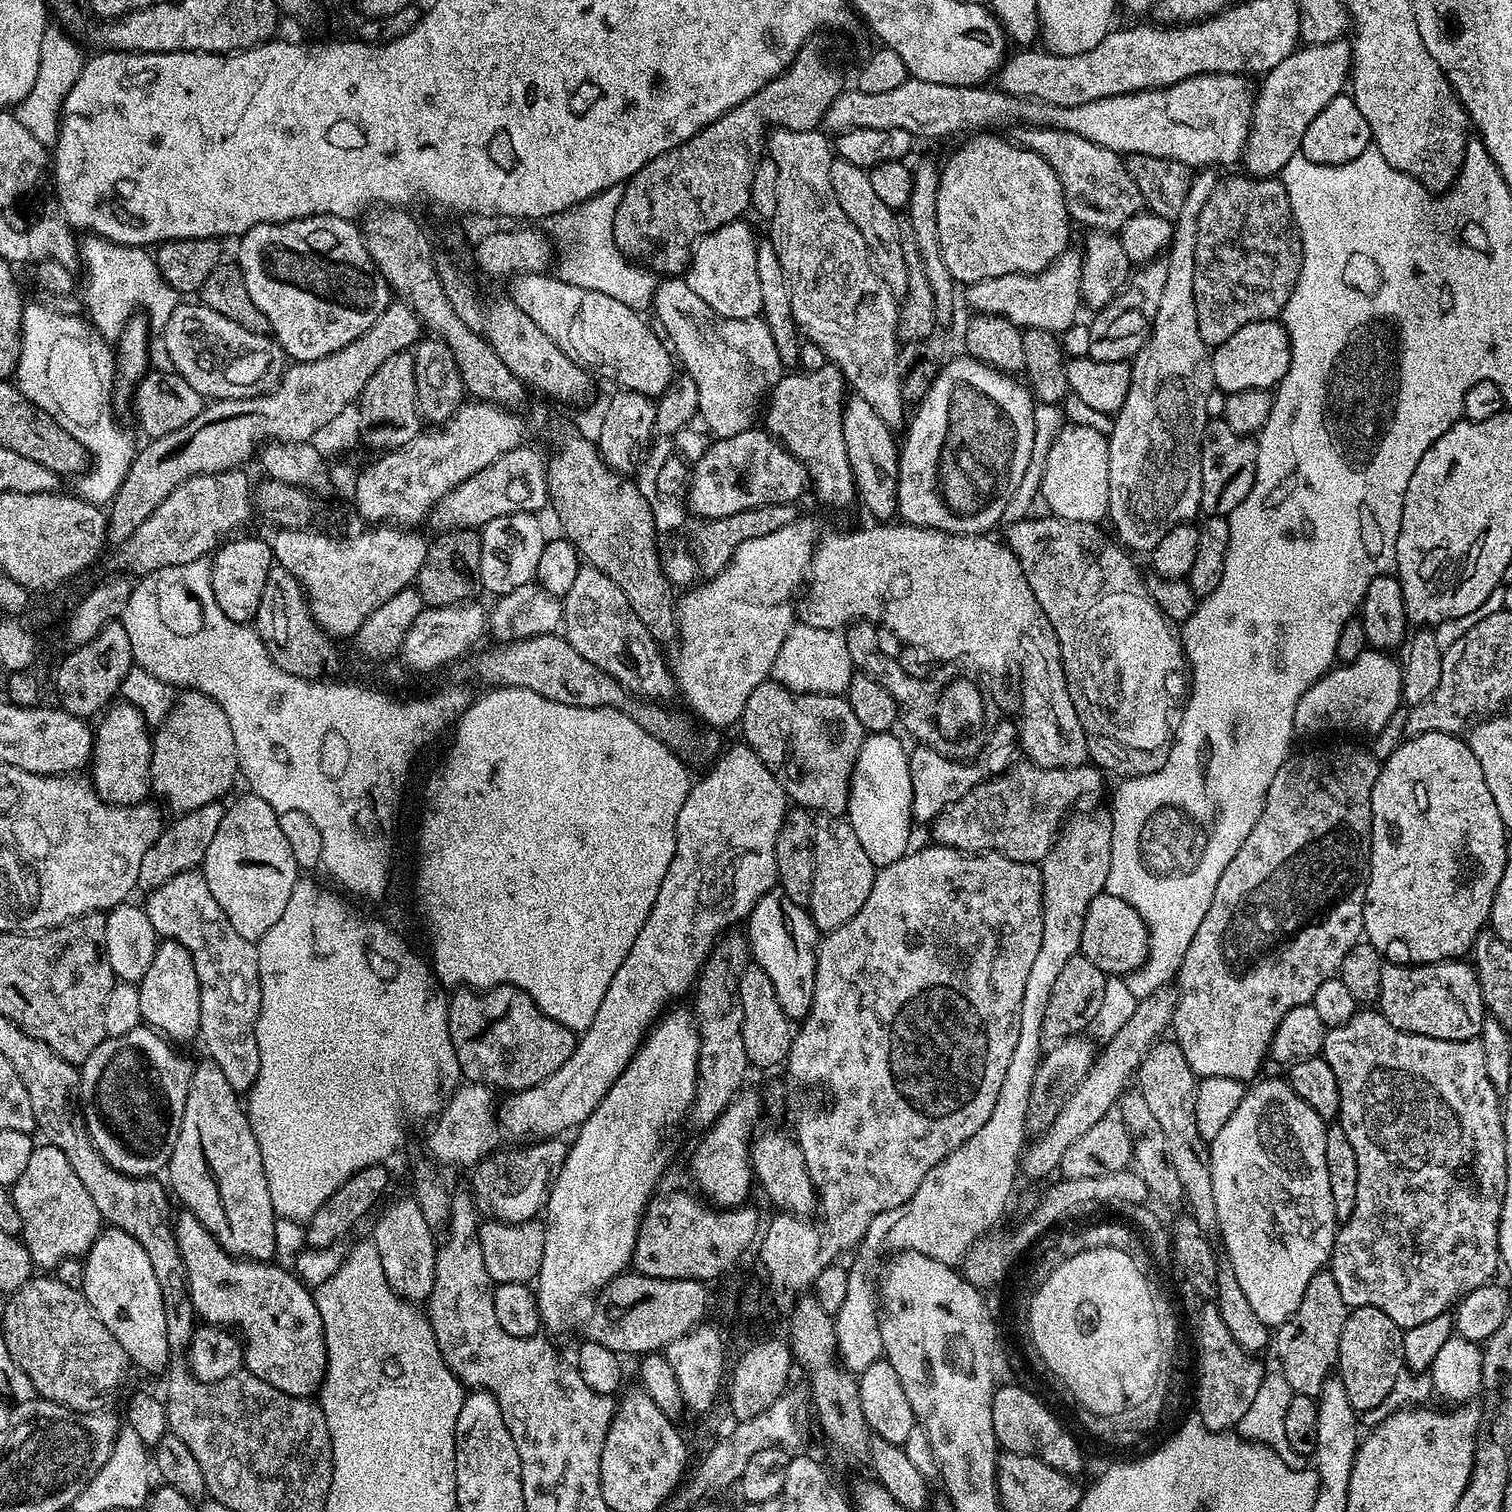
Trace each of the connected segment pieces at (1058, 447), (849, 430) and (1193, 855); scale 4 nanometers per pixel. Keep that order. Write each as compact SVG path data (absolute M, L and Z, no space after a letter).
M1065 423L1059 431L1058 438L1050 448L1046 467L1043 470L1042 486L1040 487L1041 501L1049 507L1053 516L1067 518L1070 521L1103 521L1109 510L1109 446L1107 435L1094 428L1084 425Z
M852 394L844 401L842 414L842 434L846 438L846 454L850 470L854 474L856 495L859 503L868 507L868 512L876 522L888 522L897 515L896 491L898 490L898 470L900 453L898 440L893 429L878 418L878 413L870 407L870 402L858 394Z
M1156 804L1144 820L1140 820L1140 828L1136 828L1136 860L1140 860L1140 868L1152 876L1152 880L1184 880L1184 876L1192 876L1200 864L1204 864L1204 852L1208 852L1208 844L1212 844L1212 832L1216 832L1216 812L1220 808L1196 808L1196 812L1188 812L1184 804Z

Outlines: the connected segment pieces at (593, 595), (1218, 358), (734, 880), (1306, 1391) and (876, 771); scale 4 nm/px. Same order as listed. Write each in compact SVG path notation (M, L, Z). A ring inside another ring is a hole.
M581 566L574 574L570 590L563 593L562 603L562 635L578 654L582 654L582 658L586 658L586 662L594 662L598 670L610 674L610 678L618 681L633 697L668 702L672 695L677 695L666 656L660 653L661 645L649 634L646 626L642 626L623 590L614 586L602 570Z
M1279 319L1250 322L1211 349L1212 383L1224 394L1254 388L1275 389L1286 370L1290 370L1291 353L1288 331Z
M737 742L736 745L733 746L733 748L728 748L725 747L723 751L721 751L720 755L716 757L714 763L711 765L712 768L709 770L708 773L705 774L704 777L701 778L700 781L693 783L691 787L689 787L688 793L686 794L686 802L682 802L682 810L678 810L678 822L676 823L676 845L674 846L674 858L670 862L670 866L666 870L666 878L662 878L662 886L658 886L658 898L654 898L654 906L650 910L650 914L646 918L646 922L642 926L642 930L638 930L638 938L634 938L634 946L630 946L630 950L626 954L626 958L622 958L622 966L618 966L618 970L614 970L614 978L610 978L610 986L606 986L606 994L602 998L602 1006L598 1006L598 1010L594 1014L594 1022L590 1022L590 1026L586 1029L584 1029L582 1035L577 1039L576 1042L576 1049L574 1050L574 1054L570 1054L570 1058L566 1058L566 1062L562 1062L562 1066L558 1066L558 1070L554 1070L554 1074L550 1074L550 1078L546 1078L542 1083L536 1084L533 1086L533 1088L527 1088L526 1090L522 1090L521 1092L513 1092L511 1095L507 1097L508 1101L505 1102L504 1105L501 1106L499 1105L498 1108L498 1124L501 1129L504 1128L506 1131L509 1132L510 1135L512 1136L517 1136L518 1141L520 1142L528 1142L528 1141L541 1141L547 1137L559 1137L561 1134L566 1134L564 1132L571 1133L573 1130L579 1129L580 1125L584 1123L584 1120L586 1118L590 1118L590 1114L594 1114L594 1110L598 1106L598 1102L602 1102L602 1098L606 1098L606 1090L610 1090L610 1086L614 1086L614 1082L618 1077L620 1077L620 1074L622 1070L627 1066L629 1061L632 1060L632 1056L634 1053L637 1052L637 1050L640 1048L640 1043L644 1041L645 1036L648 1035L648 1030L649 1028L652 1027L654 1021L671 1005L673 1002L671 1000L676 1000L679 998L679 996L684 996L693 991L696 978L700 974L701 968L703 968L704 963L707 962L708 960L708 955L711 954L712 952L712 947L716 945L716 941L720 939L721 936L724 935L725 932L729 931L733 926L739 925L736 924L739 922L744 922L747 921L748 915L754 910L754 906L758 902L758 898L762 898L762 894L766 894L767 892L773 891L777 887L778 881L776 879L776 839L778 838L778 830L782 830L782 822L784 821L784 816L788 812L788 809L790 807L790 801L787 796L787 794L784 793L782 790L782 786L778 782L778 778L774 778L774 774L770 774L770 770L768 769L767 766L765 766L764 763L760 761L759 758L757 758L754 753L752 752L752 749L748 747L747 744L743 742Z
M1321 1270L1306 1286L1302 1301L1292 1317L1277 1327L1274 1348L1276 1344L1280 1374L1286 1378L1295 1395L1313 1398L1319 1395L1321 1386L1331 1375L1331 1368L1333 1371L1337 1365L1338 1339L1348 1313L1349 1309L1342 1300L1332 1272Z
M873 732L865 735L858 750L856 765L852 767L852 783L848 785L848 810L846 819L858 837L862 850L870 857L870 862L877 870L898 862L909 851L908 839L912 836L914 821L912 819L912 787L910 786L909 749L892 732Z

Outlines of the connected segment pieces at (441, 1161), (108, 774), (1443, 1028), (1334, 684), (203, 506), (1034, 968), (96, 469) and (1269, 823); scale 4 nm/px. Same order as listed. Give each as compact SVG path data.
M471 1082L463 1086L457 1087L449 1095L453 1095L449 1100L447 1097L442 1111L435 1117L436 1125L428 1136L427 1155L440 1166L445 1166L444 1164L475 1166L497 1147L495 1144L498 1124L494 1119L494 1104L492 1108L493 1089L487 1084Z
M127 702L113 703L102 715L93 733L90 769L96 793L107 804L139 804L149 795L152 739L140 709Z
M1463 959L1440 960L1437 964L1404 964L1385 963L1382 970L1380 999L1378 1010L1394 1026L1403 1032L1418 1034L1426 1038L1439 1040L1475 1040L1480 1035L1486 1019L1484 995L1480 992L1480 982L1471 963Z
M1366 650L1356 660L1350 660L1333 667L1310 690L1298 698L1298 706L1294 710L1294 726L1296 732L1368 732L1375 734L1386 726L1386 718L1401 707L1401 665L1395 660L1395 655L1384 650Z
M229 470L202 474L182 482L126 538L122 543L115 545L112 560L121 568L124 574L143 578L152 572L163 572L174 568L195 565L204 555L215 553L225 538L231 537L235 528L240 528L248 519L254 516L254 488L248 485L248 476L244 470Z
M1080 812L1069 815L1065 819L1052 849L1044 855L1038 867L1042 886L1042 942L1038 945L1038 955L1030 966L1030 974L1026 978L1026 990L1022 993L1022 1010L1018 1018L1018 1042L1014 1045L1014 1054L1010 1054L1010 1066L1006 1066L1006 1076L1002 1078L1002 1090L998 1090L998 1098L994 1102L994 1114L986 1118L986 1126L978 1130L962 1146L958 1146L926 1178L922 1178L922 1186L914 1190L914 1194L902 1206L894 1206L894 1210L886 1210L870 1222L868 1232L864 1235L862 1248L870 1255L889 1250L898 1252L917 1252L926 1254L930 1258L938 1258L943 1264L959 1265L969 1246L979 1236L995 1229L1000 1215L1008 1208L1008 1199L1012 1196L1012 1187L1018 1177L1018 1157L1025 1149L1024 1126L1028 1120L1032 1102L1032 1082L1036 1067L1040 1065L1042 1055L1043 1018L1046 1002L1050 999L1050 992L1062 966L1072 956L1080 951L1082 938L1082 922L1086 918L1086 910L1090 902L1100 892L1104 891L1106 878L1110 874L1110 846L1112 845L1112 817L1104 812Z
M25 303L24 326L20 333L20 360L16 363L14 380L30 403L37 404L43 412L50 414L50 418L54 418L54 422L58 422L62 430L82 442L82 446L88 451L91 466L90 471L79 479L80 499L97 506L107 505L116 496L121 482L126 478L134 455L131 438L116 425L116 420L112 417L114 352L109 343L87 319L63 316L62 313L51 312L40 304Z
M1332 744L1329 748L1298 752L1289 755L1288 760L1282 762L1278 774L1274 774L1274 782L1270 782L1270 790L1264 799L1262 814L1258 814L1258 822L1254 822L1254 830L1246 834L1246 842L1238 846L1238 854L1234 854L1234 858L1230 858L1230 866L1222 870L1222 878L1218 878L1218 886L1214 886L1214 898L1210 898L1210 910L1206 910L1206 918L1202 918L1180 968L1174 973L1176 1004L1170 1032L1186 1056L1190 1070L1198 1078L1209 1076L1255 1081L1261 1075L1264 1056L1266 1060L1282 1018L1294 1006L1312 1003L1318 986L1339 973L1342 958L1346 958L1346 954L1350 954L1352 947L1361 943L1364 936L1364 895L1368 885L1368 859L1372 853L1372 791L1374 782L1378 782L1381 761L1374 759L1367 747L1355 748L1352 744Z

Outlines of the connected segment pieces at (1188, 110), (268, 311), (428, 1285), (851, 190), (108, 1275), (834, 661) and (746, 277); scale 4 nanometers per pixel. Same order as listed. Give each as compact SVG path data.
M1208 72L1164 88L1100 97L1082 105L1054 105L1015 96L996 86L946 86L910 78L883 94L866 94L855 86L849 87L849 92L842 90L824 111L823 127L832 134L849 132L852 128L902 128L920 137L992 130L995 124L1021 122L1070 130L1121 154L1177 159L1192 170L1202 170L1207 166L1232 164L1235 160L1237 163L1243 157L1254 103L1254 92L1248 89L1248 81L1244 74Z
M307 216L281 224L259 224L246 230L244 235L239 237L238 244L240 244L240 249L237 250L234 260L242 270L246 290L250 290L250 299L254 302L254 306L258 306L258 310L262 310L262 314L266 314L272 327L271 335L289 361L317 360L318 358L326 358L326 354L334 354L334 350L342 350L342 346L354 342L354 338L358 338L366 330L370 330L370 326L374 326L378 314L382 314L382 310L386 310L386 306L390 303L388 284L377 272L368 253L368 248L364 244L361 229L353 221L343 220L337 216Z
M415 1198L396 1200L393 1204L383 1205L384 1213L376 1220L370 1232L370 1239L376 1244L378 1258L382 1258L382 1270L386 1270L386 1282L392 1289L409 1302L427 1301L434 1284L434 1262L436 1261L437 1243L433 1240L433 1229L429 1228L426 1218L422 1218L422 1210Z
M833 159L830 166L830 186L834 186L838 206L846 210L846 218L854 222L858 234L862 234L866 242L866 250L872 260L874 274L878 274L878 278L882 278L882 282L890 286L890 290L897 298L903 297L908 291L910 273L906 266L906 258L902 258L902 238L900 237L902 224L896 221L897 213L890 206L886 206L886 202L880 201L870 183L867 171L854 166L854 162Z
M105 1227L92 1243L92 1248L83 1257L84 1284L82 1291L94 1314L118 1338L118 1346L128 1355L129 1361L148 1372L163 1373L167 1369L168 1361L168 1339L166 1338L166 1310L162 1302L162 1290L158 1286L158 1274L154 1274L154 1266L150 1266L150 1258L146 1250L130 1234L126 1234L121 1228Z
M793 623L792 629L786 634L784 644L778 650L776 664L772 667L771 679L791 692L827 692L844 694L848 691L848 683L853 674L850 650L846 650L846 638L834 628L815 628L809 624Z
M743 219L735 220L708 232L696 242L692 259L688 261L686 282L710 310L726 318L754 318L760 316L762 293L758 287L756 246L758 236Z

